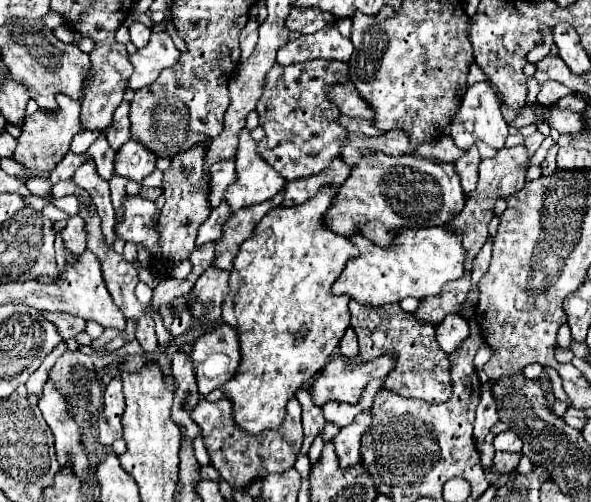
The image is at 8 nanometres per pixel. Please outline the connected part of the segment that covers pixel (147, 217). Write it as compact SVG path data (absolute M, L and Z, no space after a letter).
M132 196L124 200L126 220L118 226L118 234L126 242L136 242L148 248L152 254L158 254L158 206L156 202Z

